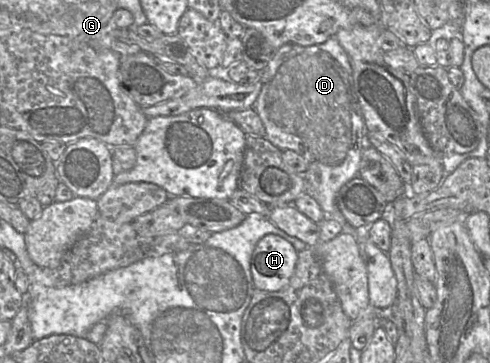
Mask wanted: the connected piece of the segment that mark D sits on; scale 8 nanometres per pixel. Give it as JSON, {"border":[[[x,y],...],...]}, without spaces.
{"border":[[[330,37],[328,40],[326,40],[323,43],[311,45],[311,46],[301,46],[297,44],[288,43],[278,48],[274,52],[274,55],[272,56],[272,58],[270,59],[264,70],[258,72],[262,73],[262,79],[260,80],[261,89],[253,105],[253,109],[256,111],[256,113],[260,117],[265,127],[264,138],[266,138],[269,142],[271,142],[274,146],[279,148],[281,151],[292,150],[300,154],[307,160],[307,170],[302,174],[304,177],[305,194],[310,195],[318,202],[326,218],[333,219],[339,222],[343,226],[347,222],[343,214],[341,213],[341,211],[338,209],[336,205],[336,197],[340,188],[345,183],[347,183],[354,177],[359,176],[359,166],[362,157],[362,151],[366,148],[366,146],[369,146],[366,137],[368,131],[364,123],[364,119],[362,116],[359,103],[353,91],[352,68],[347,53],[339,44],[336,37]]]}

